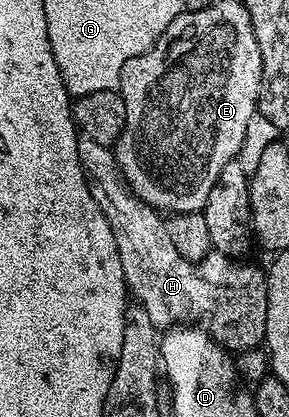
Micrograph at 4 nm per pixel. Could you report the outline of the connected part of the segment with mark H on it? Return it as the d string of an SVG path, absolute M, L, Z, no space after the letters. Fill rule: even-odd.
M81 136L77 145L90 195L94 195L98 211L102 211L106 223L110 223L110 231L114 231L118 259L122 259L124 284L131 300L144 308L157 330L167 331L187 323L192 327L199 326L219 345L237 354L246 349L261 348L266 335L268 306L265 270L237 264L233 258L215 251L195 263L182 259L178 247L174 247L170 235L166 235L165 218L146 202L139 201L124 182L115 152L86 136Z

